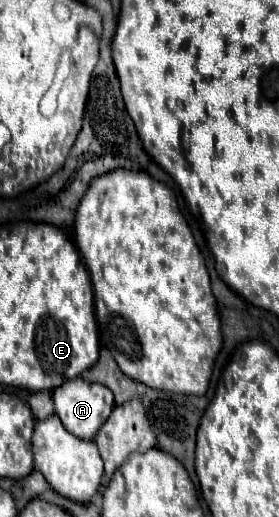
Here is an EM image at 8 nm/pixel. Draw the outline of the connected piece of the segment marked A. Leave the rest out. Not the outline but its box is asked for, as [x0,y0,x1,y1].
[52,378,114,440]

